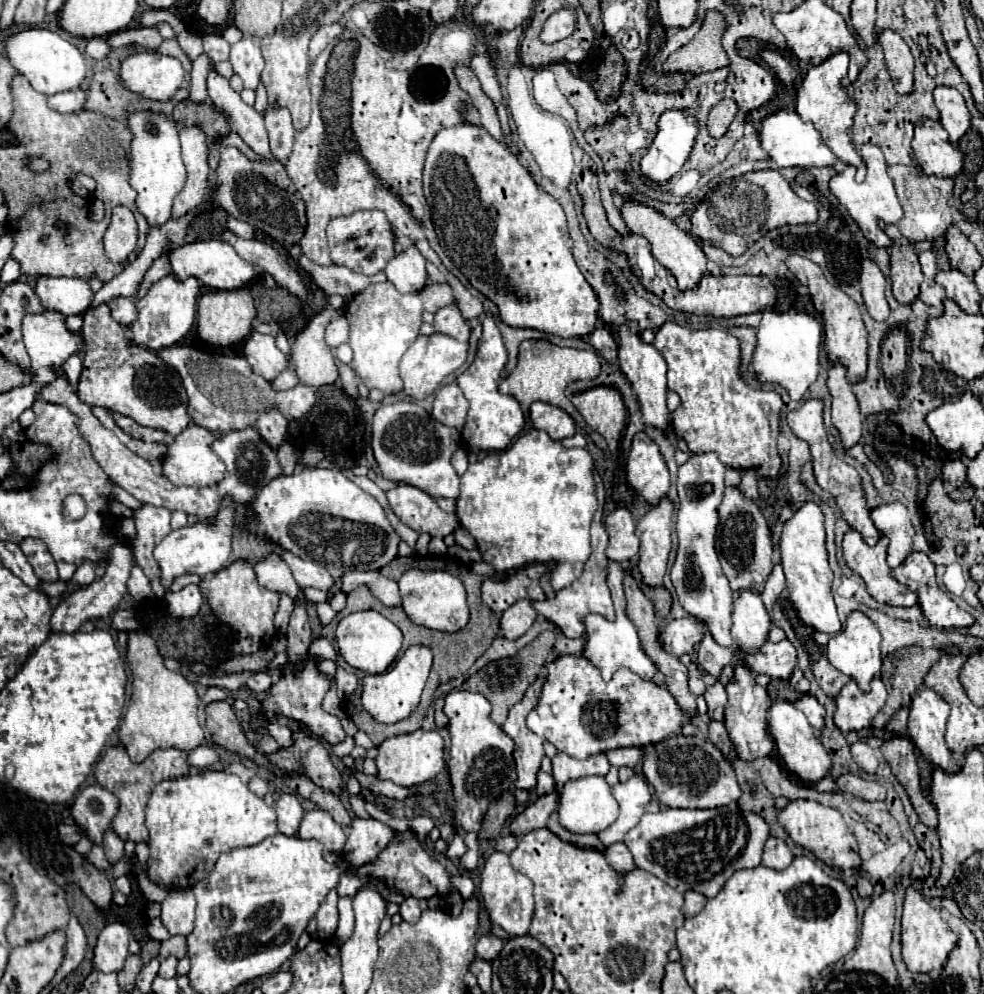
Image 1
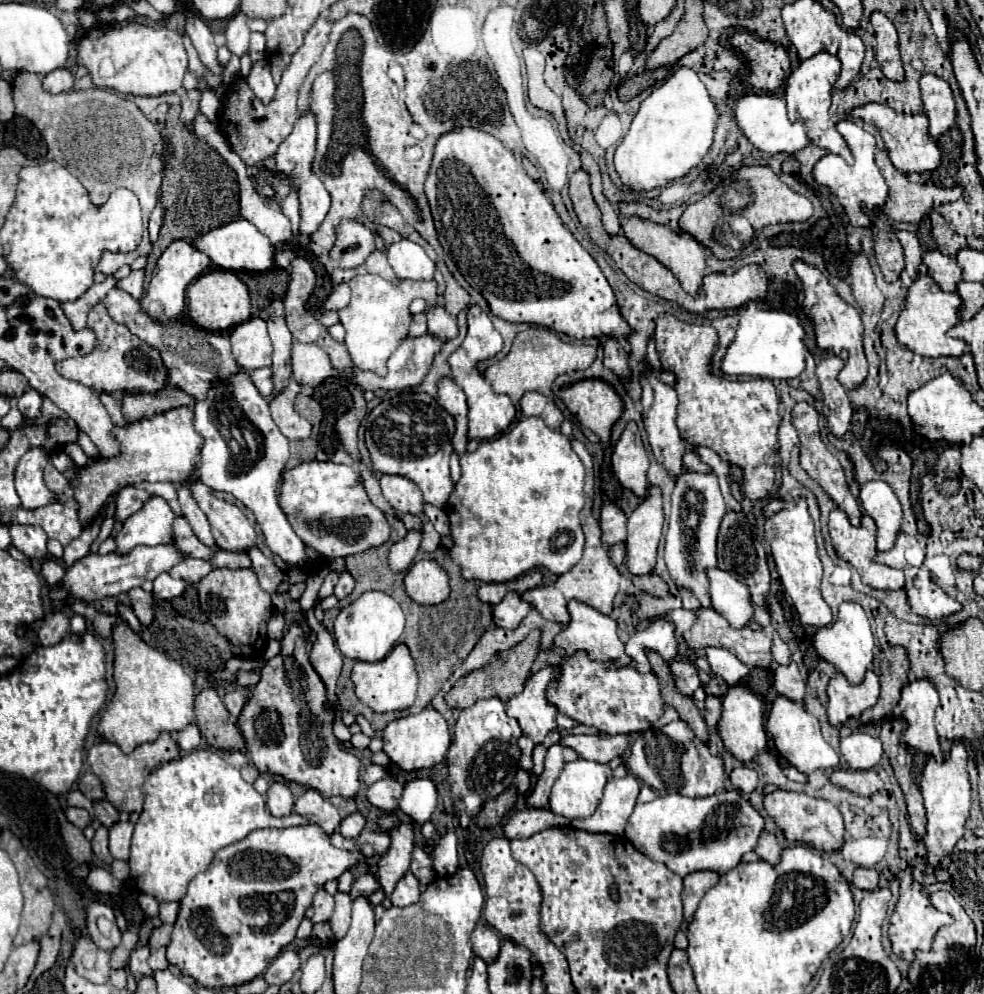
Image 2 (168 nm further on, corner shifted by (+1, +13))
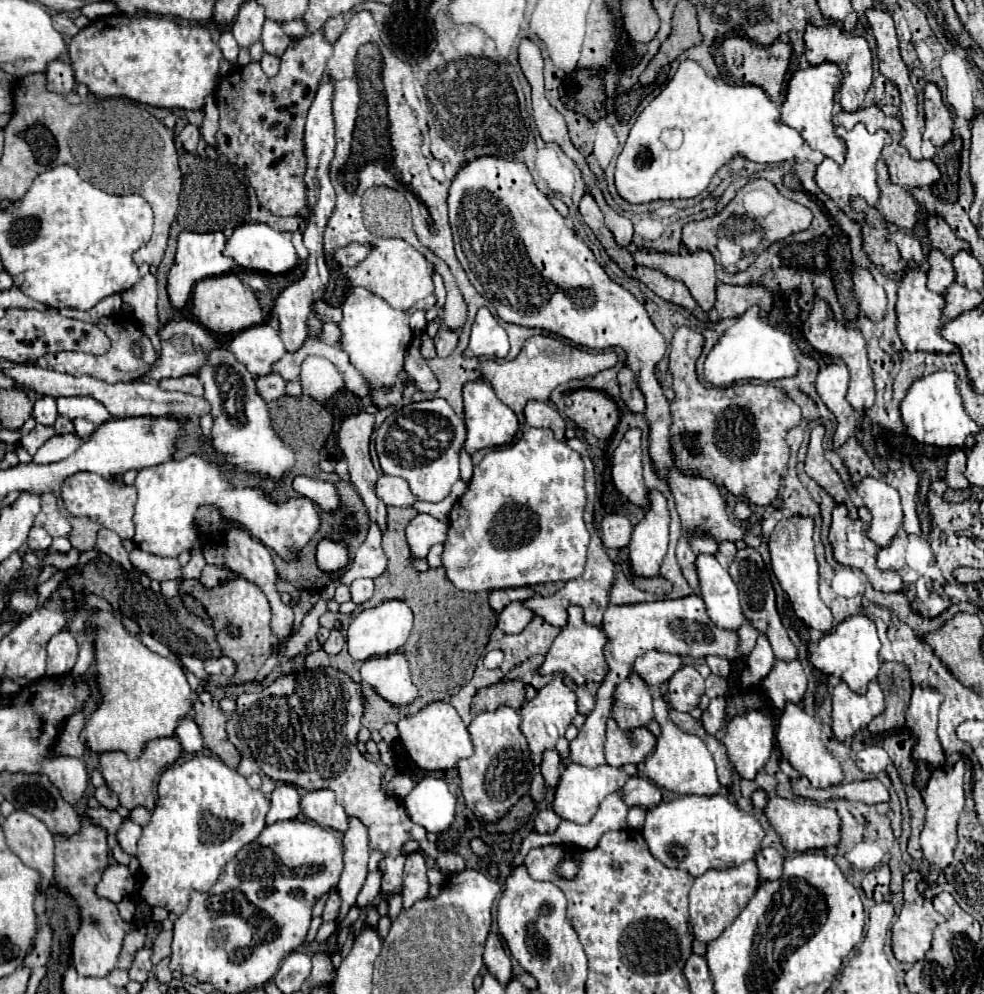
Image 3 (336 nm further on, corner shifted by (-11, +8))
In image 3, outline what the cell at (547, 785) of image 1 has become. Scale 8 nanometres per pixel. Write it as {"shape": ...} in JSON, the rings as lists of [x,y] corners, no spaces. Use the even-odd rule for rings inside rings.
{"shape":[[[547,749],[543,753],[543,763],[541,763],[541,775],[545,779],[545,783],[549,787],[555,787],[559,781],[559,773],[561,773],[561,761],[555,749]]]}

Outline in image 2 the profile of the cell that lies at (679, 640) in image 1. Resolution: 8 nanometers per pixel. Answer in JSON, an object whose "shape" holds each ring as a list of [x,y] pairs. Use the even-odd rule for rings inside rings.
{"shape":[[[659,618],[649,622],[643,630],[637,628],[637,632],[625,644],[625,654],[635,660],[635,668],[639,672],[651,672],[651,664],[645,656],[645,650],[655,650],[669,662],[677,654],[677,644],[679,636],[673,628],[673,622]]]}

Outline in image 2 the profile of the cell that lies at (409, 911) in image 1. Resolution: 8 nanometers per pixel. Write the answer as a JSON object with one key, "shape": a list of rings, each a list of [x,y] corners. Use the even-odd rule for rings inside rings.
{"shape":[[[397,882],[393,894],[389,896],[393,906],[409,906],[419,900],[419,882]]]}

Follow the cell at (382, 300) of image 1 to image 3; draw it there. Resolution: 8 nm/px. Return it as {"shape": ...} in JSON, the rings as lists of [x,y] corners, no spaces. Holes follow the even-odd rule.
{"shape":[[[356,287],[343,301],[343,319],[339,321],[341,329],[341,347],[349,355],[349,361],[357,367],[357,371],[369,381],[369,389],[372,389],[371,399],[379,409],[395,406],[402,401],[403,385],[399,371],[403,369],[403,357],[409,349],[409,343],[413,339],[413,331],[409,327],[409,315],[415,309],[429,309],[435,305],[435,295],[419,301],[409,311],[397,311],[389,307],[381,297],[373,295],[371,291]]]}

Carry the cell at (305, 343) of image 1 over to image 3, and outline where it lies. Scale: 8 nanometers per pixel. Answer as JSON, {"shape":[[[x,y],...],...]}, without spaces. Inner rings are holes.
{"shape":[[[307,357],[301,365],[301,385],[303,395],[313,397],[315,401],[327,401],[339,389],[344,388],[341,373],[337,373],[335,365],[323,357]]]}

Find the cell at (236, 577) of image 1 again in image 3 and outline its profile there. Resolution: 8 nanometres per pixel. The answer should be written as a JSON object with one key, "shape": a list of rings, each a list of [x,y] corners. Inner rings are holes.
{"shape":[[[237,577],[235,581],[229,581],[215,589],[205,589],[195,579],[183,579],[179,583],[179,593],[187,593],[203,603],[207,615],[213,621],[213,629],[217,633],[217,643],[221,645],[223,655],[231,657],[235,663],[235,673],[233,673],[231,681],[237,685],[255,681],[257,671],[263,667],[263,663],[271,655],[271,647],[277,641],[275,633],[269,627],[271,607],[269,607],[265,593],[261,593],[261,589],[257,585],[249,583],[243,577]]]}

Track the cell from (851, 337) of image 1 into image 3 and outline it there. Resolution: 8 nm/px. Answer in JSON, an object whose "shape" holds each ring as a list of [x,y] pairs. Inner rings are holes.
{"shape":[[[815,297],[815,305],[813,305],[813,311],[809,315],[809,319],[805,321],[803,325],[803,335],[805,339],[819,351],[819,353],[825,353],[825,355],[833,355],[833,357],[839,357],[847,369],[849,369],[849,391],[847,391],[847,401],[851,403],[851,407],[855,411],[865,411],[873,405],[875,401],[875,385],[873,385],[873,375],[871,375],[871,367],[869,367],[869,361],[867,361],[867,341],[865,337],[861,335],[859,329],[855,327],[845,327],[845,325],[839,325],[833,315],[829,313],[829,307],[823,299]]]}

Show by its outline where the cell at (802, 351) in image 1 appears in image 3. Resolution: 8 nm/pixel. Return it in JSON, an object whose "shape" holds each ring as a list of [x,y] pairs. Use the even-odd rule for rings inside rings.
{"shape":[[[749,307],[737,321],[727,327],[705,359],[703,377],[713,387],[729,387],[743,379],[773,381],[781,377],[793,377],[797,373],[797,351],[793,349],[791,333],[773,329],[759,319],[759,307]]]}

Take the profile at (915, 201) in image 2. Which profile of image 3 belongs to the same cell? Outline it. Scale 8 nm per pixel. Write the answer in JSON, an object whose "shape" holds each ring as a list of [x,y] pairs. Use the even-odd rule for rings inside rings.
{"shape":[[[881,159],[877,161],[877,185],[881,189],[877,211],[885,217],[885,221],[899,229],[913,229],[917,223],[917,201],[909,195],[909,191],[889,181],[887,167]]]}

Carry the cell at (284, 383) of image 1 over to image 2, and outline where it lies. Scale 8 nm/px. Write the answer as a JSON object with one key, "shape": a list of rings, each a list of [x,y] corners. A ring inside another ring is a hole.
{"shape":[[[257,368],[251,372],[251,380],[257,386],[257,390],[261,392],[263,398],[271,396],[273,384],[271,384],[271,368]]]}

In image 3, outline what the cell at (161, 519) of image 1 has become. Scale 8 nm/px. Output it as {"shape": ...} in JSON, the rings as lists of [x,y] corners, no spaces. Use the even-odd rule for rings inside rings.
{"shape":[[[75,473],[67,477],[61,485],[61,499],[65,509],[75,517],[89,517],[97,523],[101,523],[105,529],[115,531],[123,539],[133,539],[135,525],[133,525],[133,511],[137,501],[137,489],[133,485],[125,485],[119,475],[113,475],[109,479],[97,475],[97,473]]]}

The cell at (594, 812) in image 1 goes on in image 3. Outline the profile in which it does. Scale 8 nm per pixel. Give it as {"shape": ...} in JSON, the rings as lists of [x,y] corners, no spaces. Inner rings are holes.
{"shape":[[[569,763],[565,767],[565,771],[561,773],[561,777],[559,777],[559,785],[557,785],[555,799],[553,799],[553,811],[561,819],[567,819],[567,821],[585,825],[585,823],[589,823],[593,819],[595,811],[599,809],[599,803],[607,795],[617,793],[621,789],[619,787],[619,781],[627,781],[627,775],[625,775],[623,769],[611,767],[611,765],[599,765],[599,767],[589,769],[589,767],[577,765],[577,763]]]}

